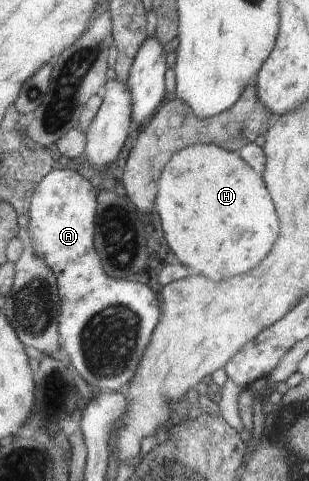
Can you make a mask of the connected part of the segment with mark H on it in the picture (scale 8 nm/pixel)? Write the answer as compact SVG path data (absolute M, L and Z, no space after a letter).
M213 144L177 151L158 179L157 211L177 259L213 281L245 273L269 253L279 237L271 195L252 167L238 154Z

